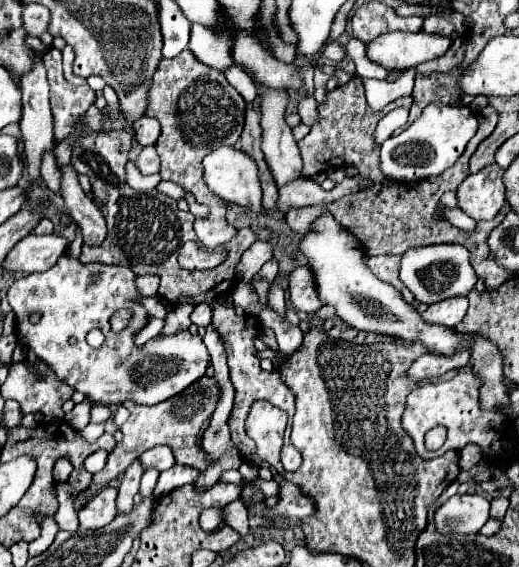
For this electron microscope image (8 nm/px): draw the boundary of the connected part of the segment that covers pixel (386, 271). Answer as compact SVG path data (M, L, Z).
M378 255L378 257L366 257L364 263L368 263L368 267L372 269L372 273L376 277L380 277L380 281L390 283L396 289L402 289L402 281L398 279L398 267L400 267L400 257L398 255Z

